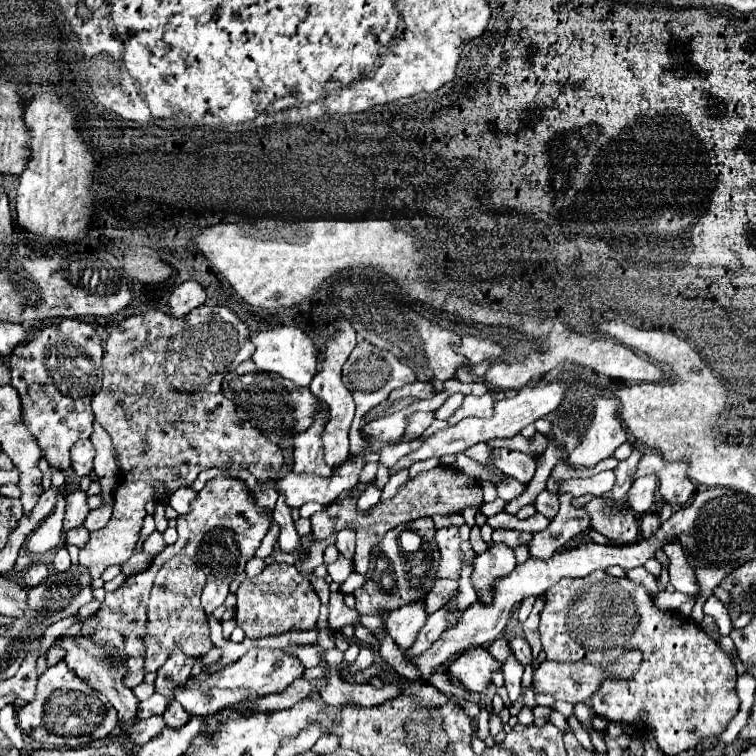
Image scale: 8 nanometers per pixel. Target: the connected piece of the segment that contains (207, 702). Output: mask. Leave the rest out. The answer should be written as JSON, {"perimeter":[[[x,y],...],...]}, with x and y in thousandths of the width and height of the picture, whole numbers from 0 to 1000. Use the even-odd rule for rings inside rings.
{"perimeter":[[[329,860],[313,876],[298,881],[290,889],[266,889],[261,894],[250,894],[245,907],[234,907],[229,913],[229,926],[234,926],[253,944],[282,947],[303,931],[319,931],[321,926],[340,926],[358,915],[374,915],[390,897],[401,894],[401,886],[403,884],[393,868],[374,865],[369,860]]]}

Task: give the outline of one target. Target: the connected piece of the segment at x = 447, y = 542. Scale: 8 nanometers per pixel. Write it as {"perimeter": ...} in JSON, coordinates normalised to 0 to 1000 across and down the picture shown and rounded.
{"perimeter":[[[589,696],[575,704],[581,722],[581,751],[578,765],[607,765],[610,741],[626,741],[628,733],[620,722],[620,696]]]}

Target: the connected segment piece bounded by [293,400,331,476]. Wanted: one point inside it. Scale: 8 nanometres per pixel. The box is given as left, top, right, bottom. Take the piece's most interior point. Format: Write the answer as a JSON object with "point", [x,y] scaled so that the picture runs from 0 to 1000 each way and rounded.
{"point":[406,591]}

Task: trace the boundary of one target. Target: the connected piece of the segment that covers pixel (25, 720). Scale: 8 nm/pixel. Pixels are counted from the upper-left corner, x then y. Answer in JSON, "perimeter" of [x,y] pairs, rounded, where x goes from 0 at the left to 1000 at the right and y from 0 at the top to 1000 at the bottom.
{"perimeter":[[[73,913],[60,934],[57,934],[57,944],[54,944],[54,958],[49,958],[49,950],[46,950],[46,939],[44,937],[25,937],[22,939],[22,952],[25,952],[25,960],[41,974],[46,976],[49,981],[62,981],[65,979],[65,971],[73,971],[73,974],[118,974],[142,947],[142,934],[134,929],[134,926],[126,926],[123,921],[115,921],[110,915],[99,915],[99,913]]]}

